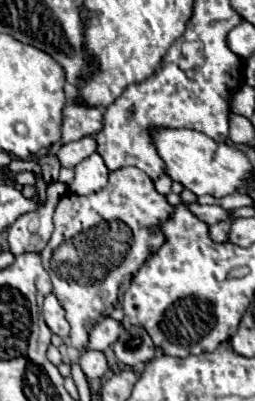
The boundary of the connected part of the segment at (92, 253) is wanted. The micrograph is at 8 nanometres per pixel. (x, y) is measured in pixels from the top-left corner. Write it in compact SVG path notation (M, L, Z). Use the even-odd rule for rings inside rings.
M136 167L112 171L108 185L98 193L82 197L68 191L60 197L54 211L54 233L40 255L44 269L52 277L54 295L72 327L70 345L74 349L84 347L92 325L120 305L132 275L148 253L164 243L162 235L150 231L150 225L166 221L172 209L166 197L154 189L152 179Z

